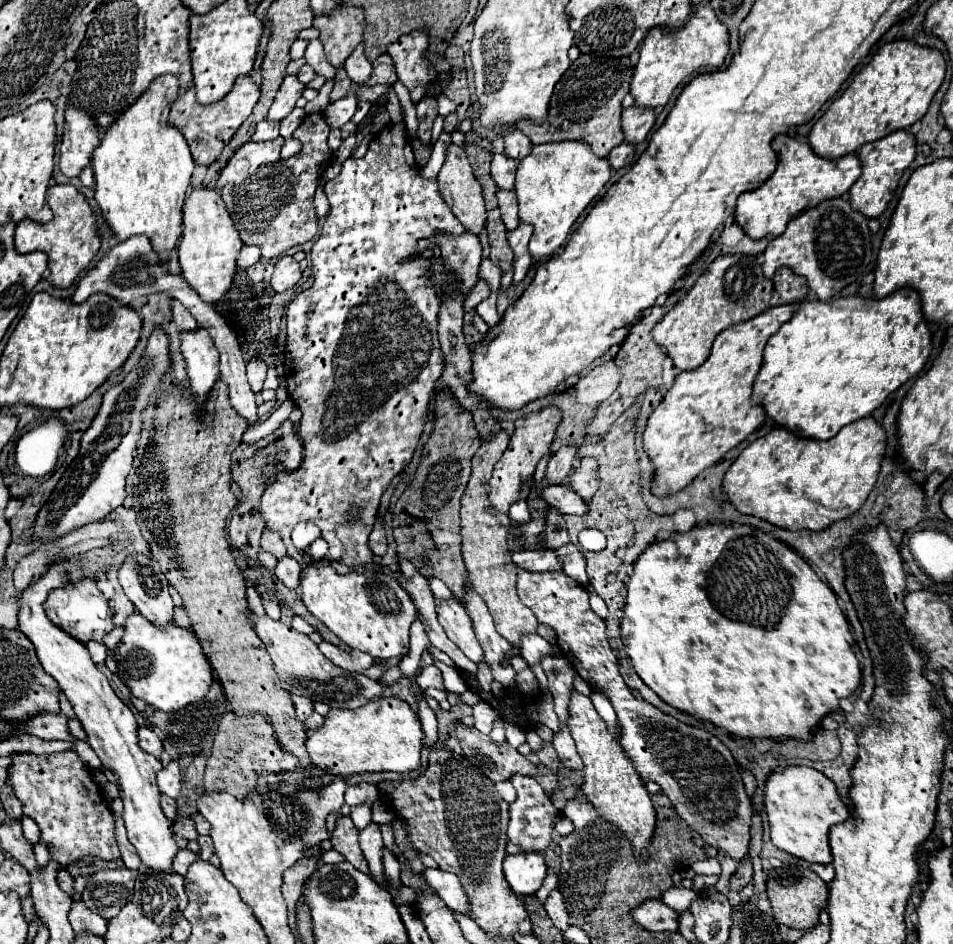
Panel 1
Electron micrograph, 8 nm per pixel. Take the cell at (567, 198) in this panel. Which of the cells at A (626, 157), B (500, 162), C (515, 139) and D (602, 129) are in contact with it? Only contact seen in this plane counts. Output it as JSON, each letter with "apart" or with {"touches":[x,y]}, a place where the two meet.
{"A":{"touches":[609,164]},"B":{"touches":[515,174]},"C":{"touches":[529,153]},"D":{"touches":[574,140]}}

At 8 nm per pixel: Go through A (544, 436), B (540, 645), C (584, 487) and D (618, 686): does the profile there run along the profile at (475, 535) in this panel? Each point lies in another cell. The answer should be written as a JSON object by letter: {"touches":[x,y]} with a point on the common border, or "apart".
{"A":{"touches":[489,480]},"B":{"touches":[524,635]},"C":"apart","D":{"touches":[521,600]}}

